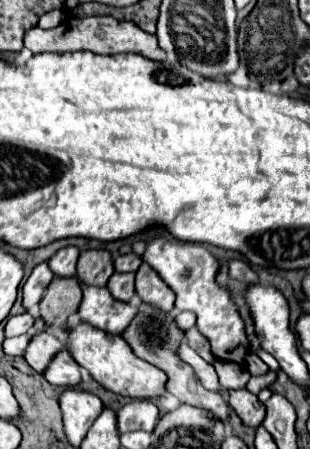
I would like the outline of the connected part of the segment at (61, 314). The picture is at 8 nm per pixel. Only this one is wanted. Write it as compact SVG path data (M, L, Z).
M54 278L46 290L46 296L40 300L40 318L44 320L46 326L56 326L60 330L68 330L66 320L68 320L68 316L76 314L80 300L82 300L82 286L76 278Z

